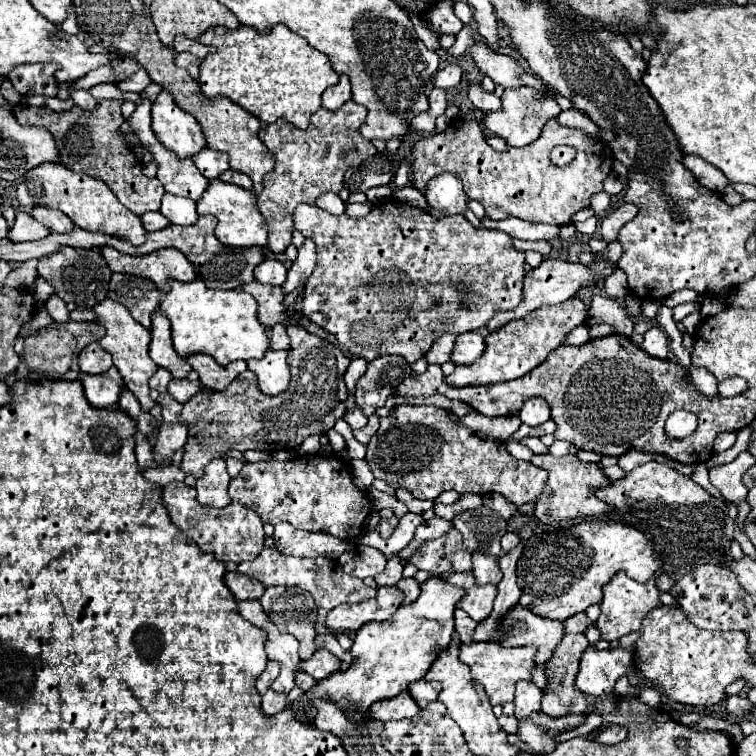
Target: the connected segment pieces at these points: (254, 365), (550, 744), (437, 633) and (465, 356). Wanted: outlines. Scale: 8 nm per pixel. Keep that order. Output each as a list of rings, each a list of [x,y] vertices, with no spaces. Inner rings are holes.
[[[268,351],[264,359],[248,361],[248,369],[256,373],[260,391],[266,395],[278,395],[286,391],[290,383],[290,369],[286,363],[286,351]]]
[[[544,713],[534,715],[534,719],[520,721],[518,737],[528,743],[538,753],[550,753],[556,747],[556,737],[548,735],[548,729],[564,729],[570,725],[580,725],[586,721],[586,715],[566,715],[562,719],[550,719]]]
[[[428,577],[420,585],[420,597],[410,605],[400,605],[394,617],[380,623],[368,623],[356,633],[350,653],[356,657],[348,671],[338,671],[332,677],[320,681],[314,687],[314,697],[330,697],[338,705],[354,707],[358,713],[366,713],[368,707],[380,699],[396,697],[410,683],[422,679],[434,663],[440,649],[452,639],[454,633],[454,609],[466,595],[456,585],[450,585],[442,577]]]
[[[466,331],[460,333],[456,337],[454,349],[452,349],[452,361],[456,365],[462,363],[474,363],[474,359],[478,359],[478,355],[482,355],[484,349],[484,337],[476,331]]]

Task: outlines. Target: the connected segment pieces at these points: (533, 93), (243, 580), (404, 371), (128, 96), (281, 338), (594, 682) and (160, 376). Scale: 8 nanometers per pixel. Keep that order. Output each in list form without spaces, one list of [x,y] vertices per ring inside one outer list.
[[[522,85],[518,89],[504,89],[500,101],[502,101],[502,109],[496,113],[484,113],[480,123],[490,133],[502,137],[512,147],[524,147],[524,145],[530,145],[532,141],[536,141],[542,127],[546,125],[546,121],[550,121],[552,117],[558,117],[558,113],[562,111],[558,107],[554,95],[548,91],[548,87],[546,89],[534,89],[534,87]]]
[[[228,573],[226,575],[226,585],[230,587],[230,591],[234,593],[234,597],[238,601],[246,601],[246,599],[260,599],[266,591],[266,587],[260,585],[260,581],[254,581],[248,575],[240,575],[240,573]]]
[[[384,355],[370,361],[366,373],[356,383],[356,403],[370,417],[410,375],[410,365],[398,355]]]
[[[101,83],[89,89],[89,93],[96,100],[101,99],[124,99],[135,102],[140,94],[136,92],[122,92],[114,83]]]
[[[284,325],[272,327],[270,347],[272,347],[272,349],[288,349],[288,347],[290,347],[290,339],[288,339],[288,333],[286,333],[286,327],[284,327]]]
[[[588,647],[582,653],[580,669],[576,675],[576,687],[588,697],[612,697],[616,695],[614,683],[632,669],[632,653],[618,647],[598,651]]]
[[[158,369],[156,373],[154,373],[154,377],[150,379],[150,387],[152,389],[156,389],[156,391],[166,391],[166,387],[168,387],[168,383],[172,381],[174,377],[172,377],[172,373],[170,371],[166,371],[166,369]]]

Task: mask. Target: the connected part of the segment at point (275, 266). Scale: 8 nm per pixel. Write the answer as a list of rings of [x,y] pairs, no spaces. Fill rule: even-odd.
[[[266,259],[264,263],[256,267],[256,281],[270,283],[270,285],[282,285],[286,281],[286,273],[288,269],[284,267],[284,263],[276,259]]]

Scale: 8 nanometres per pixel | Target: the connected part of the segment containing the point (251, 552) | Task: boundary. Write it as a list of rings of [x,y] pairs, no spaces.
[[[170,483],[164,487],[164,505],[178,529],[188,533],[202,551],[214,553],[218,561],[252,561],[256,555],[260,555],[264,547],[264,531],[262,531],[262,519],[248,507],[244,507],[238,501],[228,503],[228,507],[216,509],[208,505],[200,505],[196,501],[194,487],[188,487],[184,483]]]

